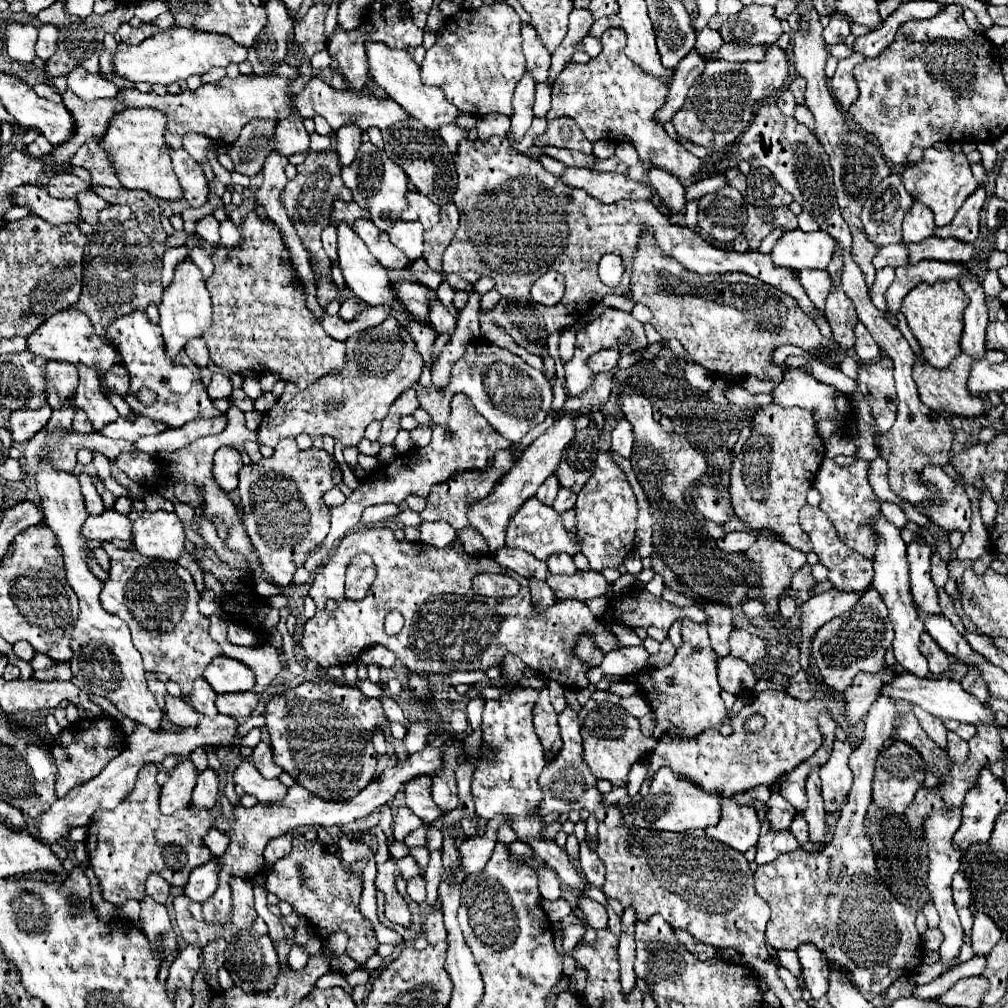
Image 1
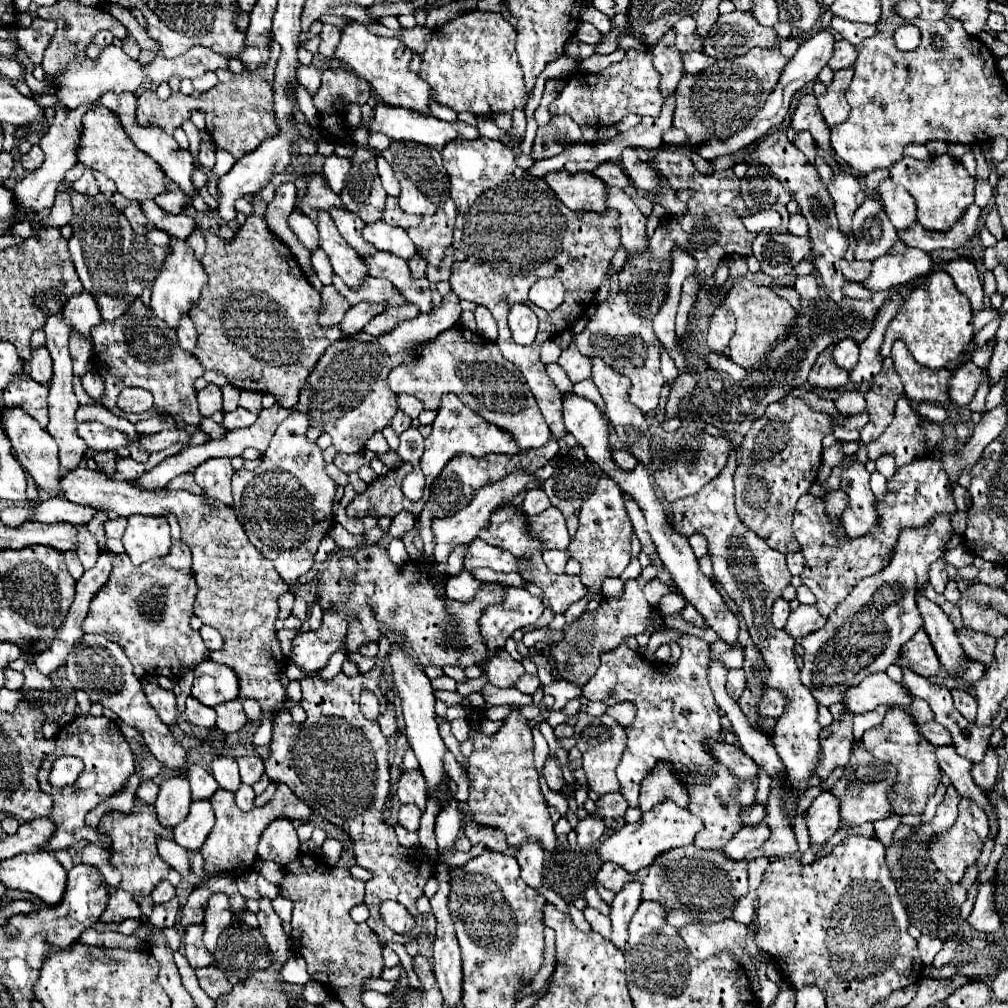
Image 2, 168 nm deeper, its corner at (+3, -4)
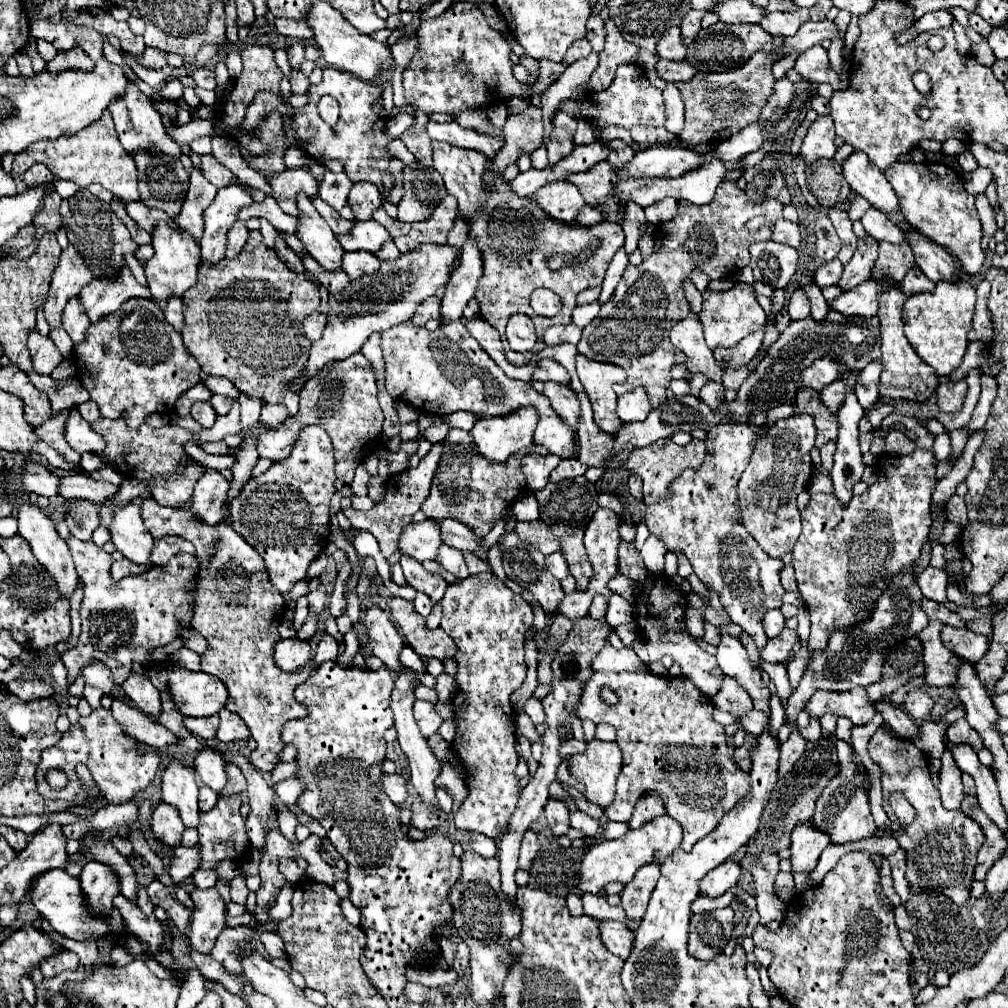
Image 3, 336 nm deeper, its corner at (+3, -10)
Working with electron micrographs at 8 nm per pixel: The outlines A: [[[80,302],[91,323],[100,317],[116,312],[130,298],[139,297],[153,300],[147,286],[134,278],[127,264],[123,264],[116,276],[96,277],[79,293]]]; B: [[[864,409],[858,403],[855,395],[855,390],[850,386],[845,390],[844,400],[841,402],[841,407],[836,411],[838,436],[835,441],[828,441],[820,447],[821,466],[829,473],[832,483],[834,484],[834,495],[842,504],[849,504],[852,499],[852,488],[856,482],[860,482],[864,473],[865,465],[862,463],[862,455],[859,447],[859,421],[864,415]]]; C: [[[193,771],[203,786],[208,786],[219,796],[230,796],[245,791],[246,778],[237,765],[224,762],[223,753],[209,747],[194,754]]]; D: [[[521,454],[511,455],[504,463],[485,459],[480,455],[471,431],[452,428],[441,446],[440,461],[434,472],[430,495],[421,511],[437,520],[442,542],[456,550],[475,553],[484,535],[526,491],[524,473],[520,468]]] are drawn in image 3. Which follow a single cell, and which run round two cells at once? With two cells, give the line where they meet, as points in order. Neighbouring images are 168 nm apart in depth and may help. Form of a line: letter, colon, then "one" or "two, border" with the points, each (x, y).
A: one
B: two, border (835, 441), (832, 466), (828, 472)
C: two, border (227, 763), (224, 766), (226, 780), (219, 793)
D: two, border (437, 520), (445, 516), (455, 518), (464, 525), (469, 526), (475, 534), (482, 537)

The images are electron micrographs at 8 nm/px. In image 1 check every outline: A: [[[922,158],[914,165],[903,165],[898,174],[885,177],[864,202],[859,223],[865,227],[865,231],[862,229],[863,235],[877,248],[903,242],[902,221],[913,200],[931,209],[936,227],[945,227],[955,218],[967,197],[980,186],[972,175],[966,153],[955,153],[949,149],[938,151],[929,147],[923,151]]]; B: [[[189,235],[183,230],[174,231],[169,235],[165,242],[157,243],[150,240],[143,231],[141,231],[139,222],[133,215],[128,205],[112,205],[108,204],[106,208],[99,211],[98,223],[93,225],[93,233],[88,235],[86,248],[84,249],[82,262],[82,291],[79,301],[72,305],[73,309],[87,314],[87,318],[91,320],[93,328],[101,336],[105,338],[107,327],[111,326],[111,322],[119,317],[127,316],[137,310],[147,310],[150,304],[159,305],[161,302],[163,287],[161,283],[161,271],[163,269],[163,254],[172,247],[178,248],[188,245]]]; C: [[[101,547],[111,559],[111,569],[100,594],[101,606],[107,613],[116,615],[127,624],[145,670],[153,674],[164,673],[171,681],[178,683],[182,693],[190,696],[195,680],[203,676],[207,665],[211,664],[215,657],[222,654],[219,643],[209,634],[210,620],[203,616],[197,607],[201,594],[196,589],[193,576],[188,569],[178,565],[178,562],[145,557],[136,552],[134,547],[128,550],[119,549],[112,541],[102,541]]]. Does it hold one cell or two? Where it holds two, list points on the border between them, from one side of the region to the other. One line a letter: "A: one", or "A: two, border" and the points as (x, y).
A: two, border (900, 173), (904, 189), (914, 199)
B: one
C: one

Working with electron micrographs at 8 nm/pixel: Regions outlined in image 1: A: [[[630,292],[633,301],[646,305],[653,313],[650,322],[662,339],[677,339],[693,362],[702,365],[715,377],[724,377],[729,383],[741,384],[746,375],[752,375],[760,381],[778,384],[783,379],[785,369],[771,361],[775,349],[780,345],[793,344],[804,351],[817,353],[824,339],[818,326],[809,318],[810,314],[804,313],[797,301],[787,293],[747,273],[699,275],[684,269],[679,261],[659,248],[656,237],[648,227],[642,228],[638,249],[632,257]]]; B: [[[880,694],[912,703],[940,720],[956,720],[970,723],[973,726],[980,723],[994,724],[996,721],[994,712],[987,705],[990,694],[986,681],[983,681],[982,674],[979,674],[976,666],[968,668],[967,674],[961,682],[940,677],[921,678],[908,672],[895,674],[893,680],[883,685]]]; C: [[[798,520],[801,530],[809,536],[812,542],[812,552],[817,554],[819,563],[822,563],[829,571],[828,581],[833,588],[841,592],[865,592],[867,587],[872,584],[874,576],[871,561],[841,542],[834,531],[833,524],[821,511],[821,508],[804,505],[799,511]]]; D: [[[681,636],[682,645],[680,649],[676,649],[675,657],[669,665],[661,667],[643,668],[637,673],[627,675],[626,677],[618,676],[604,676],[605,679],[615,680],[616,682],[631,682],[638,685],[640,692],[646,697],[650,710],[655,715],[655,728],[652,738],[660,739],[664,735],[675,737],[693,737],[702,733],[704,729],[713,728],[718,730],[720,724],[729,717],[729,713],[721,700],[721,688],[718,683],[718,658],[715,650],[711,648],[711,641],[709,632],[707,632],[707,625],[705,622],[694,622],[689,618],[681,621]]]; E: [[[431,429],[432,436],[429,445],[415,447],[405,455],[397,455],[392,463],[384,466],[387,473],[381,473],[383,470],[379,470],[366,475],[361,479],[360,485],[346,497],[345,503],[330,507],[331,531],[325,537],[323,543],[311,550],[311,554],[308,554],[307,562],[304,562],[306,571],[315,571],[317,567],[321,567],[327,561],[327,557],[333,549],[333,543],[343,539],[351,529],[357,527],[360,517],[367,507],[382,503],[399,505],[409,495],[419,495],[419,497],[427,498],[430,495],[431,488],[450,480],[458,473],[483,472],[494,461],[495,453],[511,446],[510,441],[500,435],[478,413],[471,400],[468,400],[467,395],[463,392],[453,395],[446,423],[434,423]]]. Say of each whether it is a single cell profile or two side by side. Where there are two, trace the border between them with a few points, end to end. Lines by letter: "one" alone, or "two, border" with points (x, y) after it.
A: one
B: two, border (960, 682), (964, 689), (986, 705)
C: one
D: one
E: one

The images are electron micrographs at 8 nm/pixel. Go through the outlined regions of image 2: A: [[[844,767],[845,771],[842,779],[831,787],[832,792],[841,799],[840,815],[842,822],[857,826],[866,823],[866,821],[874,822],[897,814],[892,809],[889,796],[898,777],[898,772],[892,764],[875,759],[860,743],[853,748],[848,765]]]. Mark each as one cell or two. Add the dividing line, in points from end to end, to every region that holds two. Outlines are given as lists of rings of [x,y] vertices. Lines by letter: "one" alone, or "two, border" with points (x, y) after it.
A: one

